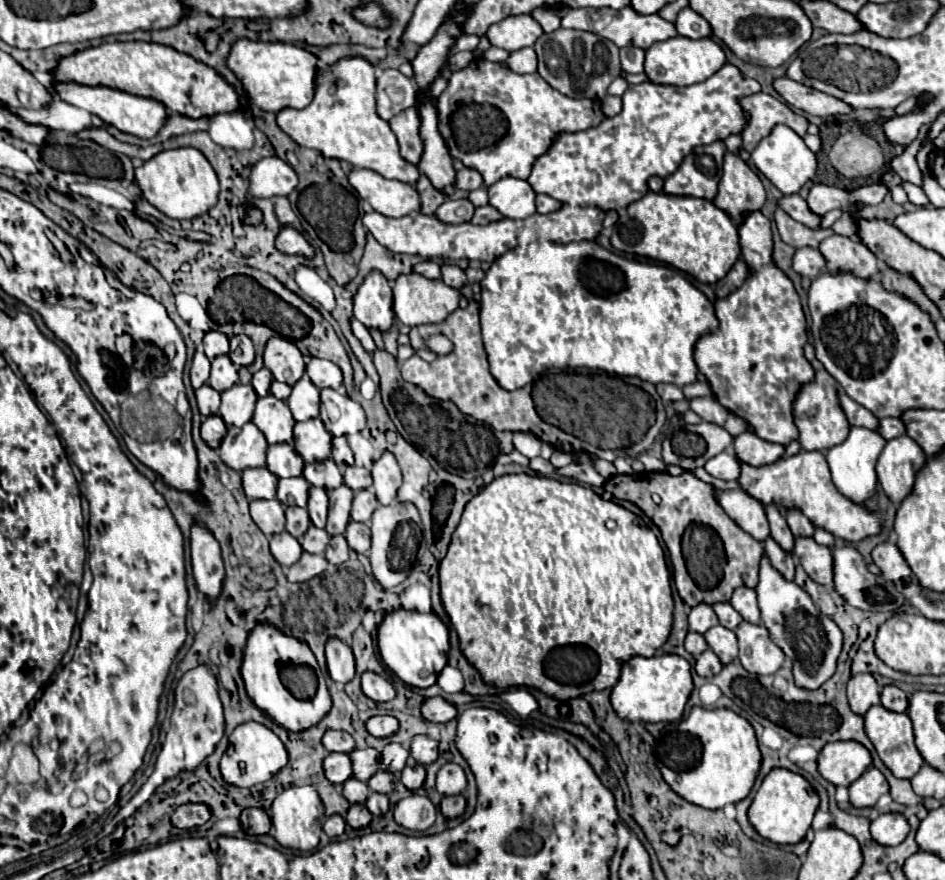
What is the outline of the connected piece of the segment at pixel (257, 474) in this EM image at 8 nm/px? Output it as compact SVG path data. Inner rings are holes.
M267 467L245 469L243 473L243 489L249 499L273 499L277 491L277 477Z

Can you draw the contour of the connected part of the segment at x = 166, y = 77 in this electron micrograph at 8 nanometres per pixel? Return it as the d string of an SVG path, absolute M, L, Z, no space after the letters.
M115 41L79 51L73 57L65 57L65 61L61 61L61 65L53 71L53 79L81 85L105 85L127 91L131 95L149 97L163 103L169 111L191 119L241 111L239 93L213 67L159 43Z

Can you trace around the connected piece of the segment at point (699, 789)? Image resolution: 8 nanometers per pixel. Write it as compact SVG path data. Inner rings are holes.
M693 707L689 717L663 727L655 743L655 757L667 785L679 797L703 809L721 809L727 803L745 799L761 767L761 753L751 723L731 709Z

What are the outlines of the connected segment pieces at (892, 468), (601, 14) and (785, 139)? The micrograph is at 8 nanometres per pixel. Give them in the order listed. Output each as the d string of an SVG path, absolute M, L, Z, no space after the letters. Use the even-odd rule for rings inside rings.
M907 435L887 441L877 459L877 477L893 503L901 503L915 483L915 475L925 465L923 449Z
M627 5L627 7L619 9L619 11L615 11L615 9L591 9L591 7L571 9L561 19L561 27L591 31L595 35L601 35L605 39L611 39L617 47L639 47L639 49L649 49L653 43L665 41L665 39L677 35L673 23L665 21L657 13L653 13L653 15L641 15L631 5Z
M777 125L769 137L765 137L757 149L751 153L751 161L755 163L755 167L783 193L783 195L793 195L799 193L799 189L813 179L815 169L817 169L817 159L815 153L809 151L809 147L805 145L805 141L793 133L793 129L789 129L787 125Z

